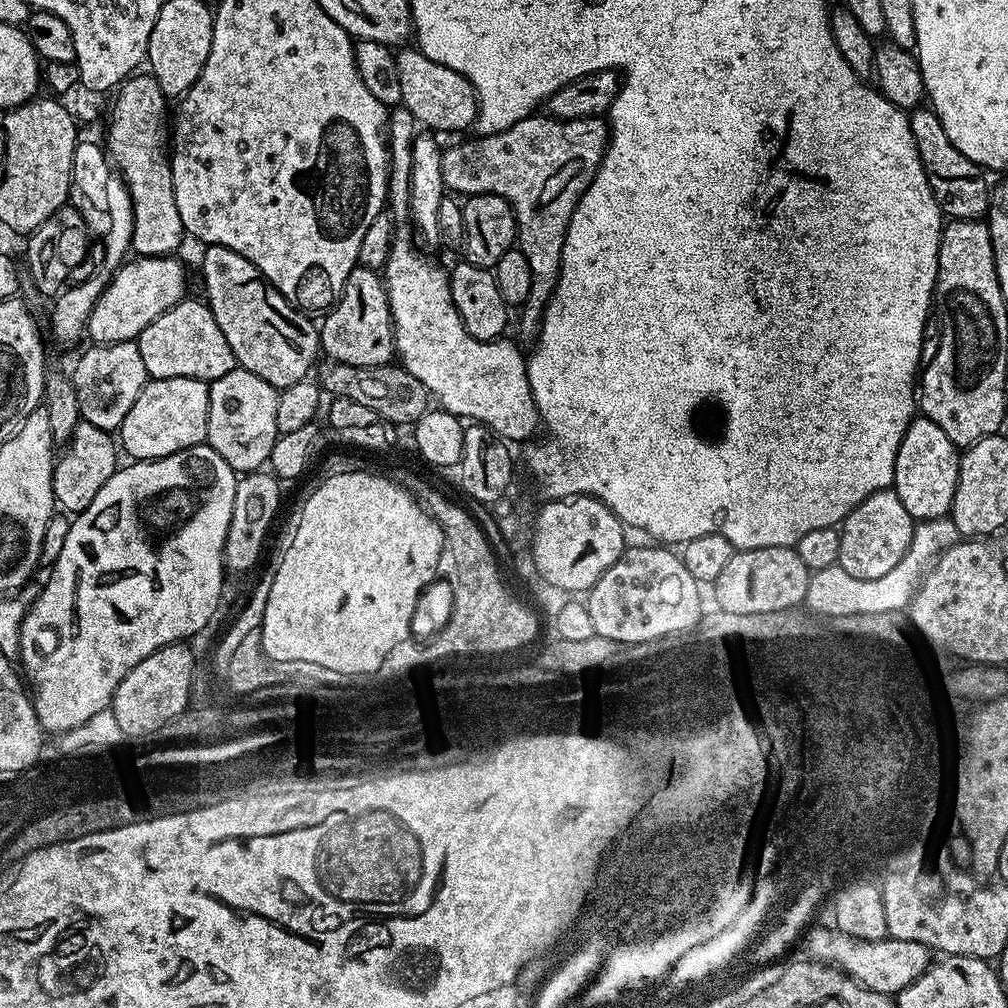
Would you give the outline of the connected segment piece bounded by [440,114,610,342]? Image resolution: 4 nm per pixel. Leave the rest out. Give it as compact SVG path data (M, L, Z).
M533 114L524 120L519 120L514 126L510 126L501 132L480 134L475 137L477 140L468 140L465 144L456 144L453 148L445 147L443 149L440 157L440 161L442 162L442 178L444 179L444 187L449 193L460 194L456 192L464 192L463 195L465 197L477 196L478 194L494 194L498 198L506 198L506 202L510 202L510 206L514 210L514 218L516 219L516 244L520 252L526 254L526 263L530 266L530 278L532 279L530 298L526 298L526 302L519 309L520 332L528 339L528 342L535 341L536 337L540 334L540 321L544 319L544 307L548 305L548 299L552 297L552 291L556 289L556 283L560 277L562 246L568 233L568 223L578 206L580 195L588 189L590 182L595 178L598 169L600 169L600 164L604 160L604 154L608 151L609 135L609 125L599 116L587 116L586 118L574 118L573 120L558 120L555 116L549 116L547 114Z

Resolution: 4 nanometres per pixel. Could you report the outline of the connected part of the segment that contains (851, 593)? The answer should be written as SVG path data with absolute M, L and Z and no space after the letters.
M948 516L919 521L906 554L902 554L902 562L898 562L890 574L882 574L882 578L873 580L859 580L854 578L854 574L846 574L846 570L839 566L818 570L808 577L804 604L809 612L818 615L896 614L899 608L901 611L911 604L913 594L936 557L960 539L959 530Z

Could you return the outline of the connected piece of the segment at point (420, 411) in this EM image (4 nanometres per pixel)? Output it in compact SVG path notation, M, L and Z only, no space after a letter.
M325 359L317 365L316 378L327 395L350 399L371 408L378 414L381 421L392 426L408 422L414 424L424 416L430 406L428 390L404 367L392 362L380 367L358 367Z

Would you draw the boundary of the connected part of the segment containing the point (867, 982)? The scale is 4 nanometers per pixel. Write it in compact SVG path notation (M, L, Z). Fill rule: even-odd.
M809 927L802 937L804 944L803 955L810 960L817 960L820 964L830 964L834 968L853 976L862 986L870 990L878 990L882 994L895 997L910 982L914 982L933 963L934 956L922 942L909 940L855 940L853 936L846 936L839 930Z

